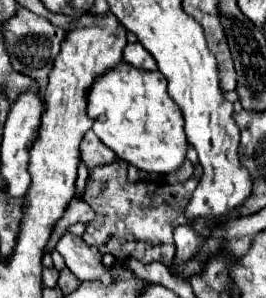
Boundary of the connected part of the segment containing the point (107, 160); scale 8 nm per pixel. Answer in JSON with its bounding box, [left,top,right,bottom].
[80,131,118,171]

